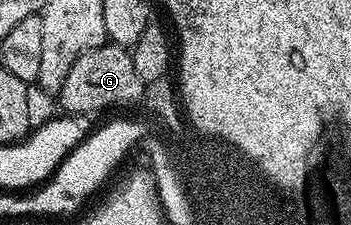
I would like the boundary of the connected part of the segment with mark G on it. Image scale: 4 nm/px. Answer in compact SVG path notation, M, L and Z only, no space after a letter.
M108 41L97 49L84 51L81 57L77 57L77 61L73 61L73 69L69 69L69 77L65 77L65 85L61 85L57 99L64 112L74 113L80 117L91 117L94 111L103 111L106 107L127 107L130 103L137 102L142 95L144 98L145 84L141 81L141 77L137 77L137 69L133 69L130 50Z

